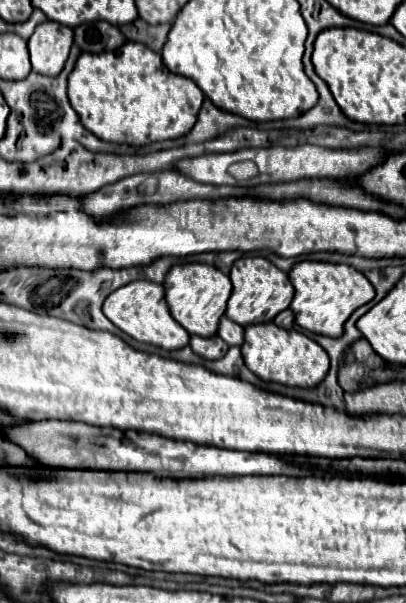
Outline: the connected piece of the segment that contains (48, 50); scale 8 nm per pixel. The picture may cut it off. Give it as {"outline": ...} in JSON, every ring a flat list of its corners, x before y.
{"outline":[[44,21,28,39,32,69,40,75,56,77,64,69,70,47,72,29,54,21]]}

